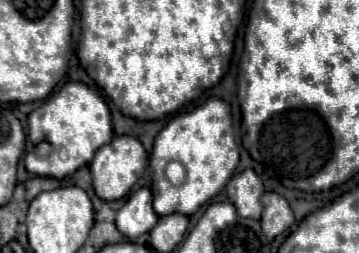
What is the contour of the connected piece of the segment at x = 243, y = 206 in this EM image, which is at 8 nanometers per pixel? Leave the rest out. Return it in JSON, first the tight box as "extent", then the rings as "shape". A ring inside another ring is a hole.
{"extent":[226,169,264,219],"shape":[[[246,169],[238,175],[232,177],[226,185],[226,195],[230,203],[236,207],[240,217],[250,217],[250,219],[260,219],[262,215],[262,205],[260,205],[260,195],[264,193],[260,177],[252,171]]]}

